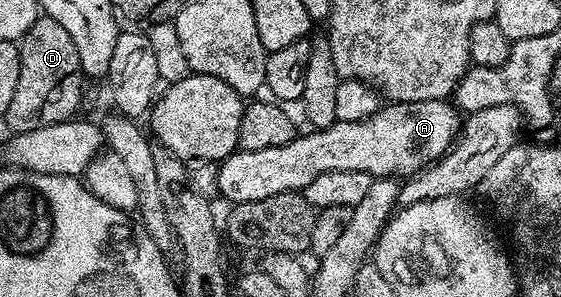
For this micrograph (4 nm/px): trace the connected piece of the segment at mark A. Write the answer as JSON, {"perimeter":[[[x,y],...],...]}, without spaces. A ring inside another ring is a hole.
{"perimeter":[[[434,99],[424,103],[388,102],[365,119],[338,120],[328,127],[308,130],[308,135],[296,134],[295,139],[289,141],[289,145],[277,145],[277,149],[237,149],[219,163],[219,195],[231,199],[232,204],[261,201],[261,197],[273,197],[273,193],[302,192],[309,185],[309,181],[321,177],[321,173],[334,171],[364,171],[373,177],[410,177],[424,167],[430,167],[450,151],[460,126],[460,112],[454,102],[447,99]]]}

